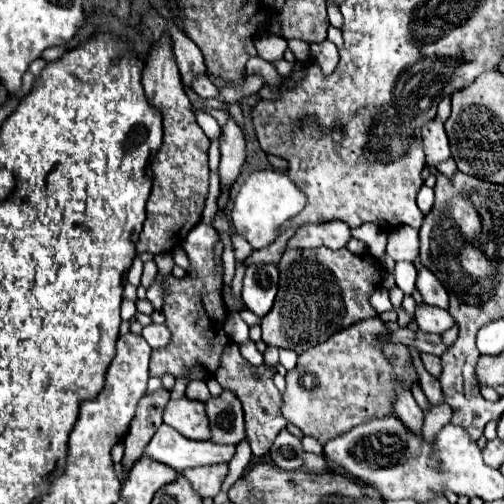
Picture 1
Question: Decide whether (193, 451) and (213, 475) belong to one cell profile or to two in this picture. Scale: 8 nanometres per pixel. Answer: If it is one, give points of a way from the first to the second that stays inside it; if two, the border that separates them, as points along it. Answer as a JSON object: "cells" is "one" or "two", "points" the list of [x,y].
{"cells":"two","points":[[185,473],[185,471],[188,468],[219,464],[222,462],[228,463]]}

